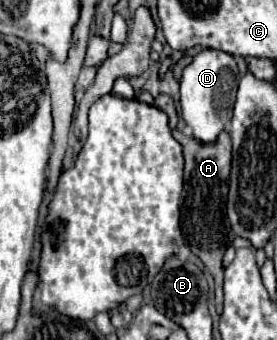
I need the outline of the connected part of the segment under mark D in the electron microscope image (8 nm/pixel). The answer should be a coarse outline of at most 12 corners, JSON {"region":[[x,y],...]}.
{"region":[[203,48],[181,76],[181,114],[215,142],[233,114],[239,68]]}

